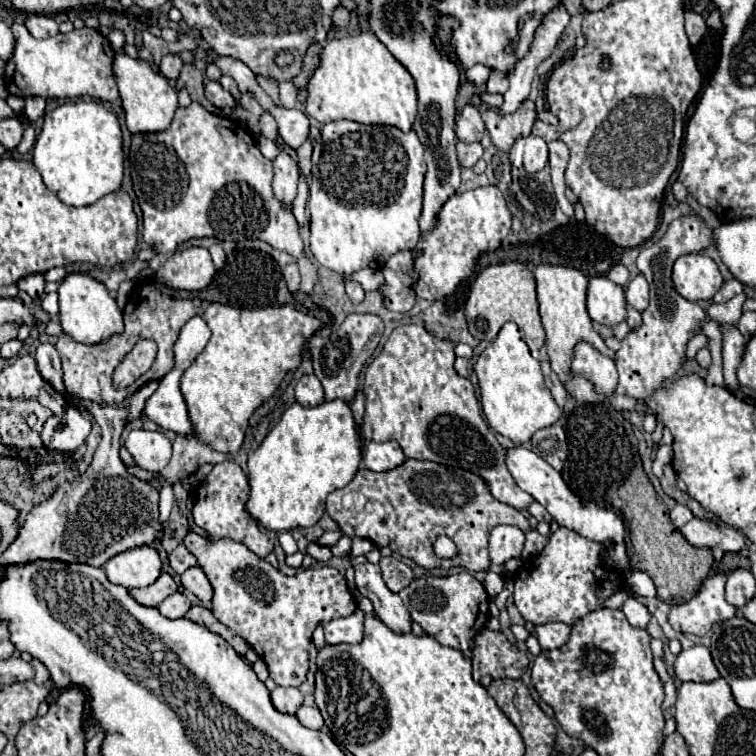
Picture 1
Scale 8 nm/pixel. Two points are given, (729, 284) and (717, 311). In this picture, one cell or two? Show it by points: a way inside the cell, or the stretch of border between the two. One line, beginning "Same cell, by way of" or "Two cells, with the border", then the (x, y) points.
Two cells, with the border (711, 302), (723, 303), (732, 299), (732, 297), (735, 297), (736, 295), (739, 295), (740, 293), (747, 291)

